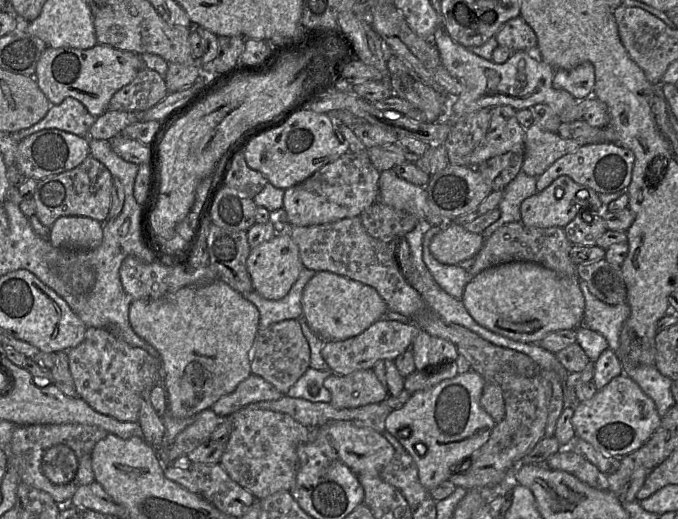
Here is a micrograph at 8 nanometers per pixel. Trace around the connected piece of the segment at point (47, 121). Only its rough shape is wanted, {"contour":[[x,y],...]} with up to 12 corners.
{"contour":[[76,99],[50,107],[33,126],[15,132],[29,135],[57,129],[87,137],[96,117]]}

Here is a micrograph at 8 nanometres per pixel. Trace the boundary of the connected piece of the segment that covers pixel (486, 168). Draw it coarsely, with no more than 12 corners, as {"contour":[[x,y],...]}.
{"contour":[[524,147],[490,158],[477,169],[492,191],[521,171]]}

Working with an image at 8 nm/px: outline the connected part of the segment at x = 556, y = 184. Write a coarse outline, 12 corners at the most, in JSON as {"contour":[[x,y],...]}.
{"contour":[[566,175],[520,206],[521,222],[564,228],[599,194]]}

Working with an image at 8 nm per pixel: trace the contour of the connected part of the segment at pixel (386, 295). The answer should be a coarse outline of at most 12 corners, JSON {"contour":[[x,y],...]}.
{"contour":[[360,216],[290,226],[304,266],[374,288],[389,311],[456,346],[476,333],[429,310],[393,244]]}

